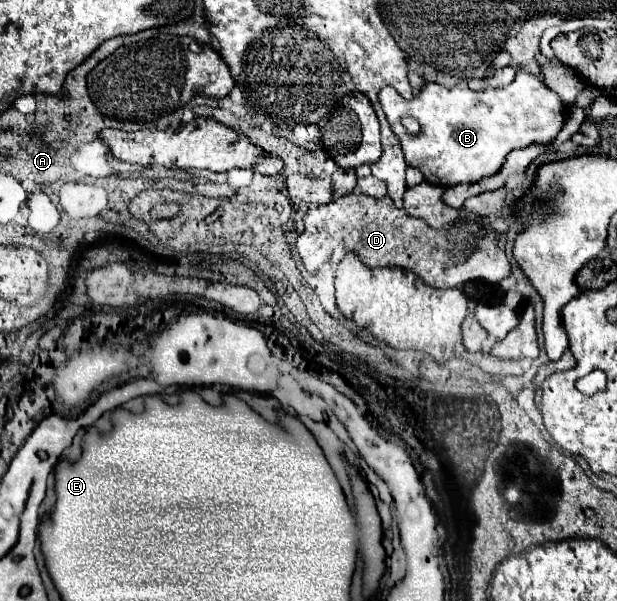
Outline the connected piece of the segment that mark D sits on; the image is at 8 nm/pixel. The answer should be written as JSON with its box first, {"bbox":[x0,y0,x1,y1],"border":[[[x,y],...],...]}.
{"bbox":[296,195,510,289],"border":[[[342,195],[332,199],[326,205],[320,203],[312,203],[304,223],[306,223],[306,231],[296,239],[296,251],[304,261],[304,267],[310,273],[316,273],[332,255],[334,247],[338,247],[340,243],[346,245],[346,251],[354,251],[360,255],[360,259],[368,265],[368,267],[392,267],[392,265],[400,265],[406,269],[412,269],[418,277],[422,277],[428,285],[440,287],[440,289],[448,289],[448,287],[462,287],[468,281],[474,279],[484,279],[488,283],[498,283],[504,277],[510,275],[510,261],[506,259],[504,247],[498,241],[498,233],[486,225],[480,217],[476,219],[468,219],[468,211],[460,209],[462,221],[458,219],[458,223],[452,223],[450,227],[442,229],[442,231],[434,231],[434,227],[430,227],[424,219],[414,219],[410,215],[406,215],[404,209],[394,207],[394,201],[384,195],[380,199],[370,197],[370,195]]]}

